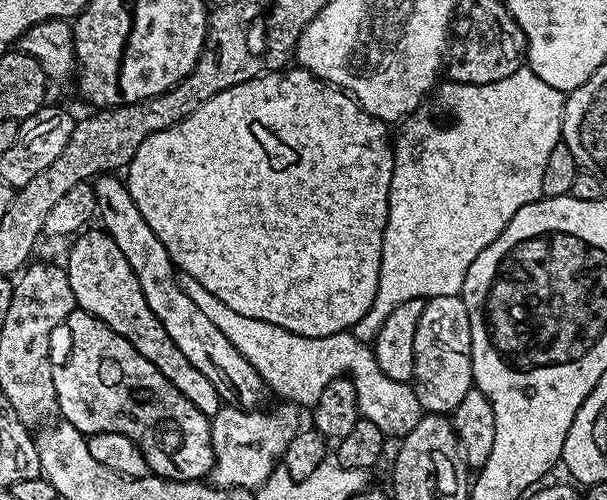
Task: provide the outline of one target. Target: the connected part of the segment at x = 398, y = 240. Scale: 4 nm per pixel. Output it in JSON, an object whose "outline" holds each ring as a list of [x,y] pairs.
{"outline":[[[521,68],[518,72],[513,72],[511,76],[505,76],[502,80],[494,80],[494,84],[462,84],[451,80],[445,81],[445,83],[444,87],[442,87],[443,85],[439,87],[439,90],[441,89],[440,102],[452,113],[452,123],[449,126],[439,126],[434,119],[427,118],[424,112],[417,112],[403,119],[398,126],[400,131],[397,134],[395,131],[394,134],[392,148],[394,172],[390,180],[388,219],[382,240],[378,292],[374,296],[374,304],[370,304],[366,316],[362,316],[362,320],[358,320],[358,324],[354,324],[351,329],[354,337],[367,344],[375,339],[386,320],[386,316],[390,316],[390,312],[394,312],[394,308],[398,308],[398,304],[415,298],[427,300],[434,296],[454,296],[463,291],[466,272],[470,272],[470,264],[474,264],[474,260],[478,260],[478,252],[482,252],[482,248],[489,246],[504,231],[506,224],[510,224],[514,212],[518,212],[518,208],[522,208],[531,202],[537,202],[541,198],[542,171],[546,168],[546,160],[550,160],[550,152],[554,152],[556,145],[562,141],[560,129],[564,123],[565,91],[550,88],[550,84],[546,84],[546,80],[534,76],[532,70]]]}

